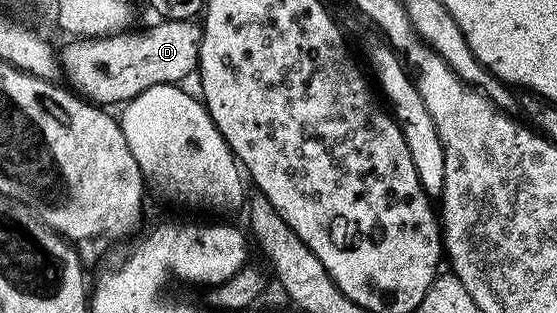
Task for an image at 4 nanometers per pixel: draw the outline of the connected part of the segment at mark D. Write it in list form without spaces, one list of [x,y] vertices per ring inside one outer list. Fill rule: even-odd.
[[[175,17],[156,23],[140,34],[124,32],[107,34],[103,38],[76,37],[68,41],[71,43],[58,51],[62,77],[71,81],[72,91],[103,108],[111,108],[114,102],[131,102],[145,92],[145,88],[182,83],[182,78],[196,73],[203,27],[198,21],[177,20]]]

